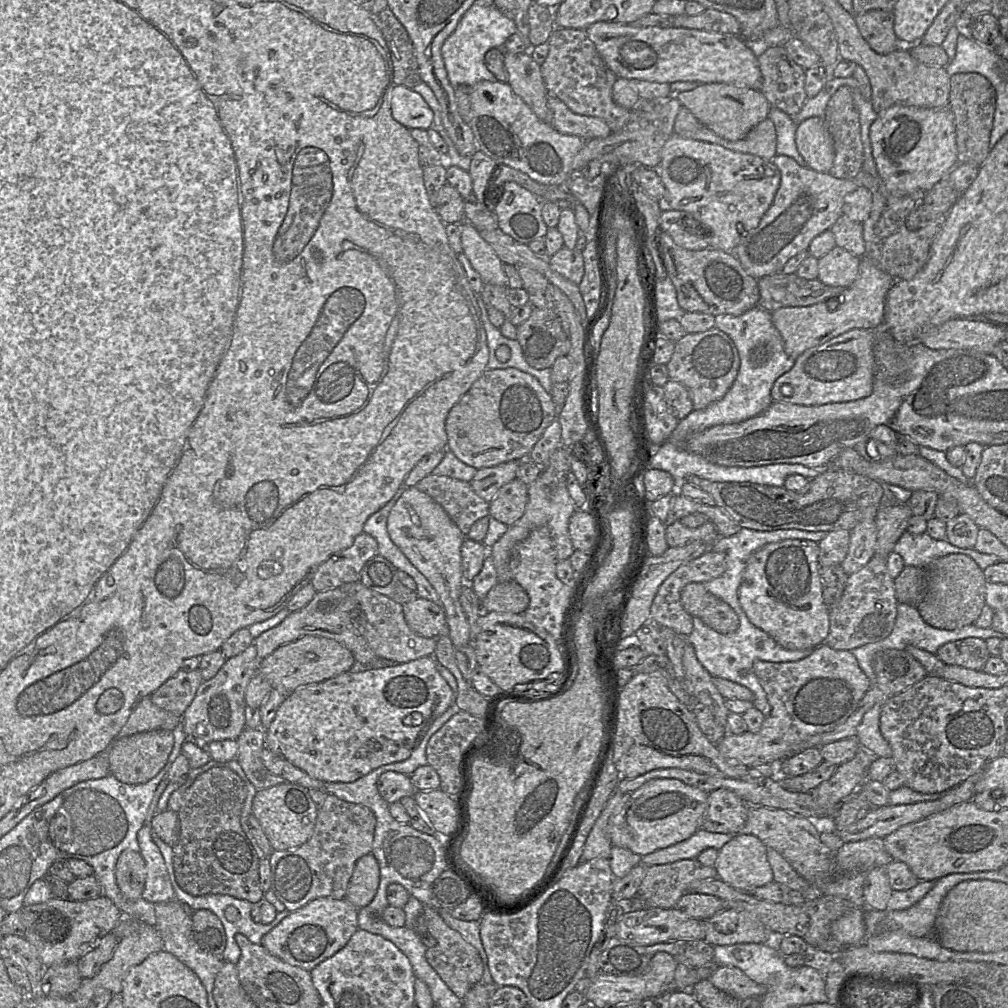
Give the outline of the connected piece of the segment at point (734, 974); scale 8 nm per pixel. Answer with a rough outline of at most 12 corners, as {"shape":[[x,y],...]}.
{"shape":[[717,966],[708,979],[739,1001],[767,988],[736,967]]}

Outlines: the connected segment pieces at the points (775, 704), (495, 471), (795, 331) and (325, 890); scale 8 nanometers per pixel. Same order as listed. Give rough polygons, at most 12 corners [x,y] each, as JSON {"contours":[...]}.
{"contours":[[[850,650],[757,660],[771,713],[716,744],[776,766],[834,730],[872,686]],[[512,460],[478,469],[472,490],[490,502],[500,487],[516,478]],[[867,257],[838,296],[771,320],[793,360],[852,329],[883,328],[895,279]],[[327,794],[312,836],[273,851],[270,890],[290,912],[345,898],[372,852],[369,808]]]}

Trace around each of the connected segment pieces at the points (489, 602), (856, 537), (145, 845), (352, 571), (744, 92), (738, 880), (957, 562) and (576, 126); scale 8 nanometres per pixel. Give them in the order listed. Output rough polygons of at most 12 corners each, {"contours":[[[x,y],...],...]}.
{"contours":[[[514,580],[498,581],[481,600],[482,614],[522,613],[529,604]],[[876,520],[850,531],[841,567],[847,575],[876,554]],[[150,825],[137,836],[146,865],[142,899],[176,900],[163,856]],[[362,532],[320,564],[310,583],[321,592],[359,581],[378,553]],[[706,83],[676,99],[728,141],[768,118],[758,89]],[[734,835],[718,850],[716,878],[749,894],[773,882],[767,847]],[[964,554],[925,568],[916,609],[930,626],[975,624],[985,603],[983,570]],[[552,94],[551,126],[590,140],[612,133],[603,119],[577,114]]]}

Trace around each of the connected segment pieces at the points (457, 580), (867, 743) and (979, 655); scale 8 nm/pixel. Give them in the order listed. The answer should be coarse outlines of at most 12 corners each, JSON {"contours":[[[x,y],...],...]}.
{"contours":[[[416,486],[391,509],[394,544],[438,593],[454,649],[470,642],[459,602],[462,534]],[[881,704],[863,716],[856,730],[859,744],[878,757],[891,757],[880,731]],[[969,637],[942,645],[948,665],[982,671],[991,654],[985,640]]]}

